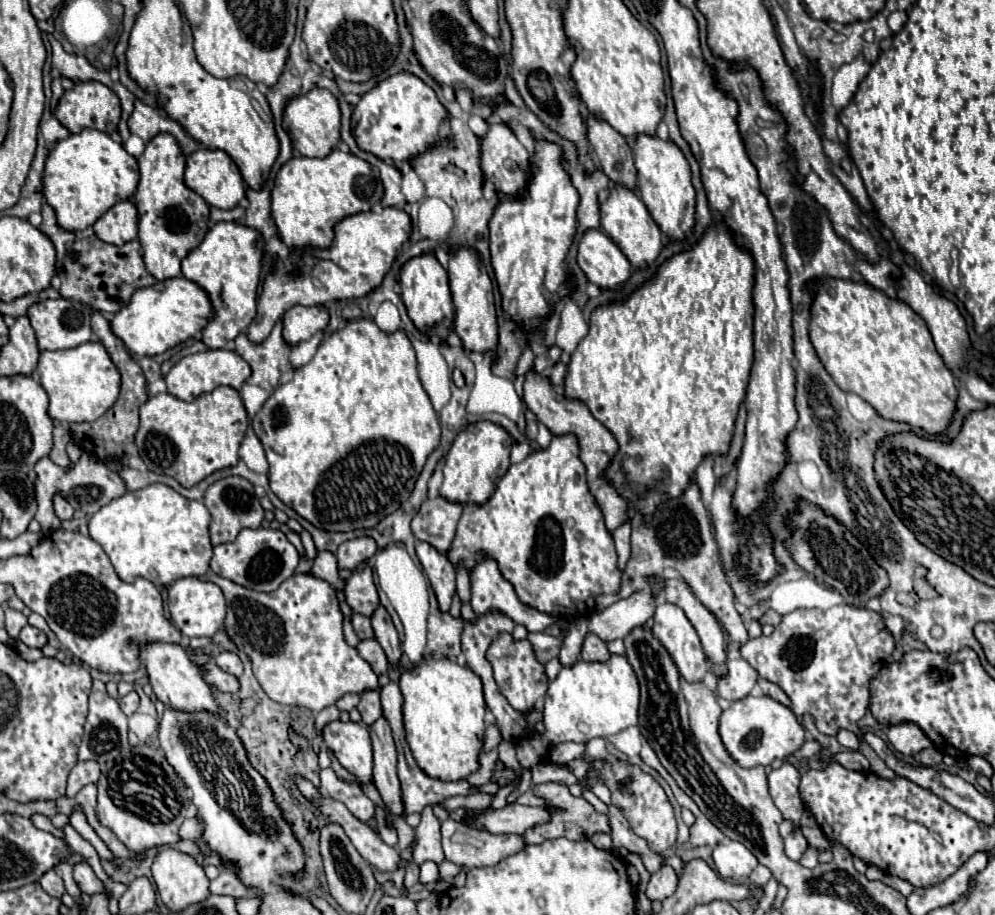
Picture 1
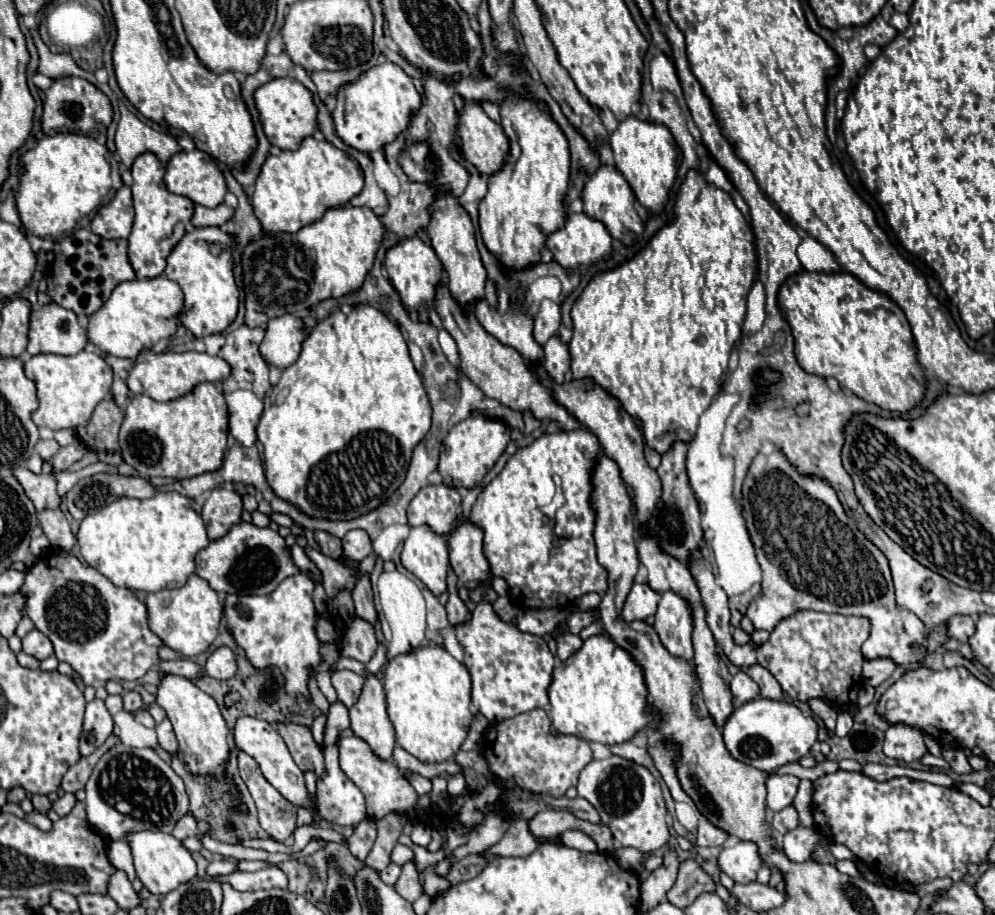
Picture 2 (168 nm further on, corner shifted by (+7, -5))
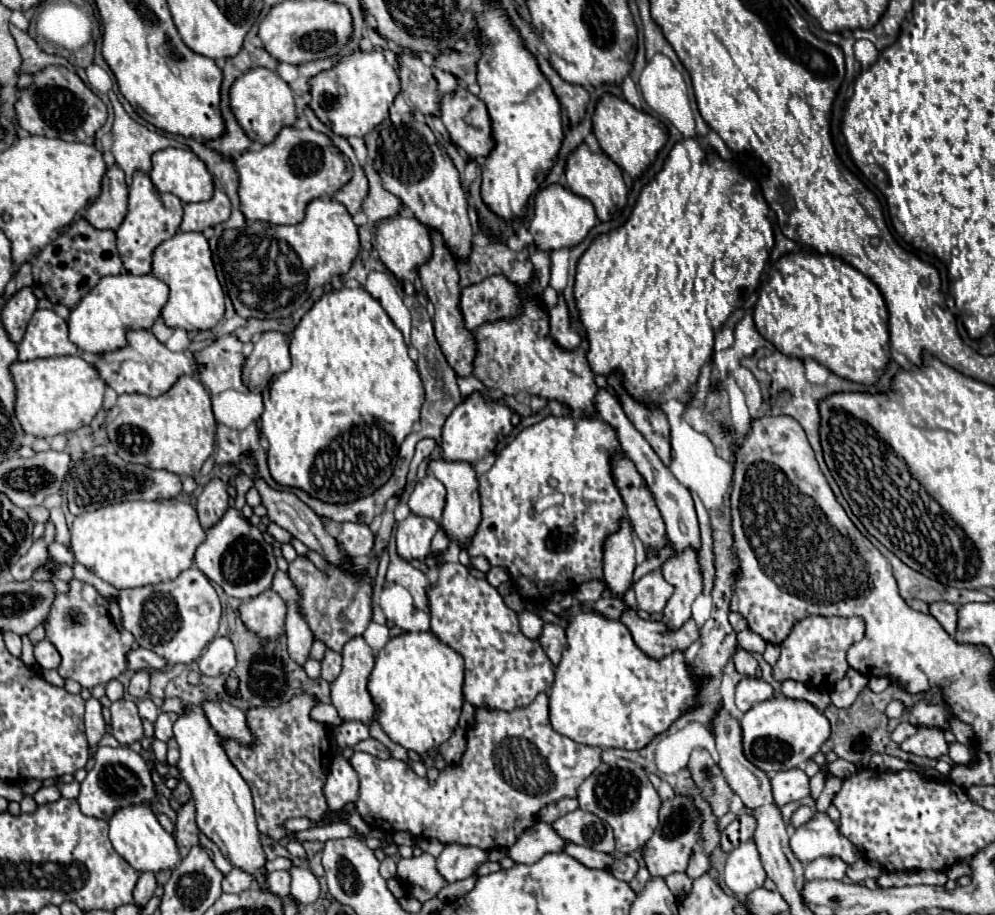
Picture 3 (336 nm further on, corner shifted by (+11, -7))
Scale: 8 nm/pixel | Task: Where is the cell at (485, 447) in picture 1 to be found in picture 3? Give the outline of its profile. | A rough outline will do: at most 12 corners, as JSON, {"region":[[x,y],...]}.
{"region":[[474,391],[444,423],[446,461],[492,453],[513,412]]}

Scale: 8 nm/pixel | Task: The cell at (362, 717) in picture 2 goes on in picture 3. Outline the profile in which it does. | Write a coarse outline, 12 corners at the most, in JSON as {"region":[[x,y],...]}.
{"region":[[364,637],[342,649],[330,683],[344,721],[370,725],[376,705],[366,689],[374,653]]}

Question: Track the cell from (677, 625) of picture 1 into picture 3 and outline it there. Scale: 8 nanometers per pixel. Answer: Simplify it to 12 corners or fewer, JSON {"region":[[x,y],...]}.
{"region":[[694,549],[674,551],[662,575],[676,587],[662,611],[670,629],[690,619],[702,593]]}

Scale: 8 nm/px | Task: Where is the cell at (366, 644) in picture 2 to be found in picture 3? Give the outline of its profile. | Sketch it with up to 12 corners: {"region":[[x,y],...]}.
{"region":[[288,563],[314,637],[340,653],[372,621],[370,573]]}

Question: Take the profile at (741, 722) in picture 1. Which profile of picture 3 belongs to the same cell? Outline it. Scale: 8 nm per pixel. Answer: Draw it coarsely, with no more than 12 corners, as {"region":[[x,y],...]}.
{"region":[[768,699],[742,719],[762,771],[812,759],[830,721],[808,701]]}

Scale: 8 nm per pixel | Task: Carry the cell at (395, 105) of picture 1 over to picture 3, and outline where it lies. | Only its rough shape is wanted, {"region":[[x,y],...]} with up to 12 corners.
{"region":[[356,49],[310,77],[310,109],[342,137],[388,117],[400,79]]}

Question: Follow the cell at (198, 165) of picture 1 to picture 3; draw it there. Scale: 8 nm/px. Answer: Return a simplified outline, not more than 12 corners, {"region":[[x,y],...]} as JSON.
{"region":[[186,149],[152,155],[150,179],[182,203],[214,193],[204,161]]}

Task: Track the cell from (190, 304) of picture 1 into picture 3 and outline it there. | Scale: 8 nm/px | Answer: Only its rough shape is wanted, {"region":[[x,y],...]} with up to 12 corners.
{"region":[[102,277],[68,317],[86,353],[116,351],[150,329],[168,285]]}

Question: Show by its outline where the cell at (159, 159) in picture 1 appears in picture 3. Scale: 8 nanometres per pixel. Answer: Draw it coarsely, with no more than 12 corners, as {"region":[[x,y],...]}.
{"region":[[134,173],[116,229],[132,275],[150,273],[154,249],[178,231],[180,201],[164,205]]}

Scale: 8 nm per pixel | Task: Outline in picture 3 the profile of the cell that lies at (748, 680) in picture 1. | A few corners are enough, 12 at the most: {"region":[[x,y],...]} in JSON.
{"region":[[746,677],[736,687],[736,707],[744,713],[774,697],[772,685]]}

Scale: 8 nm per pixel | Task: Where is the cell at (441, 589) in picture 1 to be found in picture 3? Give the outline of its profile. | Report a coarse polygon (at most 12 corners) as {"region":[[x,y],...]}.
{"region":[[410,513],[398,523],[398,553],[424,559],[438,523]]}

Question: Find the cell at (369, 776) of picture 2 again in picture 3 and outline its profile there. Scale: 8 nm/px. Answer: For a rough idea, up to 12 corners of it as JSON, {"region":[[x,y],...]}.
{"region":[[548,695],[474,709],[436,783],[356,751],[358,813],[388,835],[512,847],[602,763]]}

